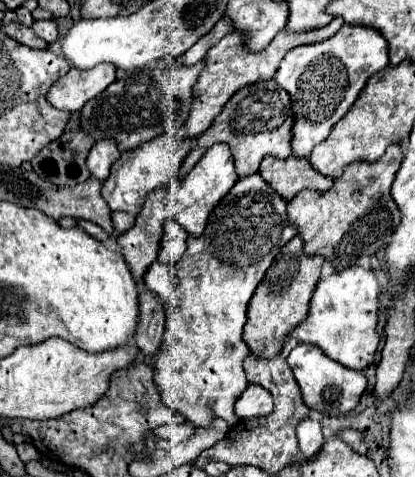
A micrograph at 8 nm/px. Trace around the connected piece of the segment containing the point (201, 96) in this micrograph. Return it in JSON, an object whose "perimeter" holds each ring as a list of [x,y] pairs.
{"perimeter":[[[334,17],[324,29],[314,29],[314,31],[308,31],[308,33],[288,33],[288,31],[280,31],[272,43],[262,49],[260,53],[252,53],[248,49],[242,47],[244,43],[244,33],[236,33],[236,31],[230,31],[218,45],[214,45],[208,55],[206,55],[206,69],[202,71],[198,83],[196,83],[196,101],[194,101],[194,107],[190,111],[190,117],[188,117],[188,137],[196,137],[200,135],[202,131],[206,131],[210,125],[212,125],[212,119],[216,119],[222,111],[222,107],[226,105],[226,101],[242,87],[246,85],[252,85],[256,81],[266,81],[266,79],[272,79],[278,71],[278,65],[282,61],[282,57],[298,47],[298,45],[308,45],[308,43],[320,43],[328,37],[332,37],[340,27],[344,25],[344,19],[342,17]]]}

